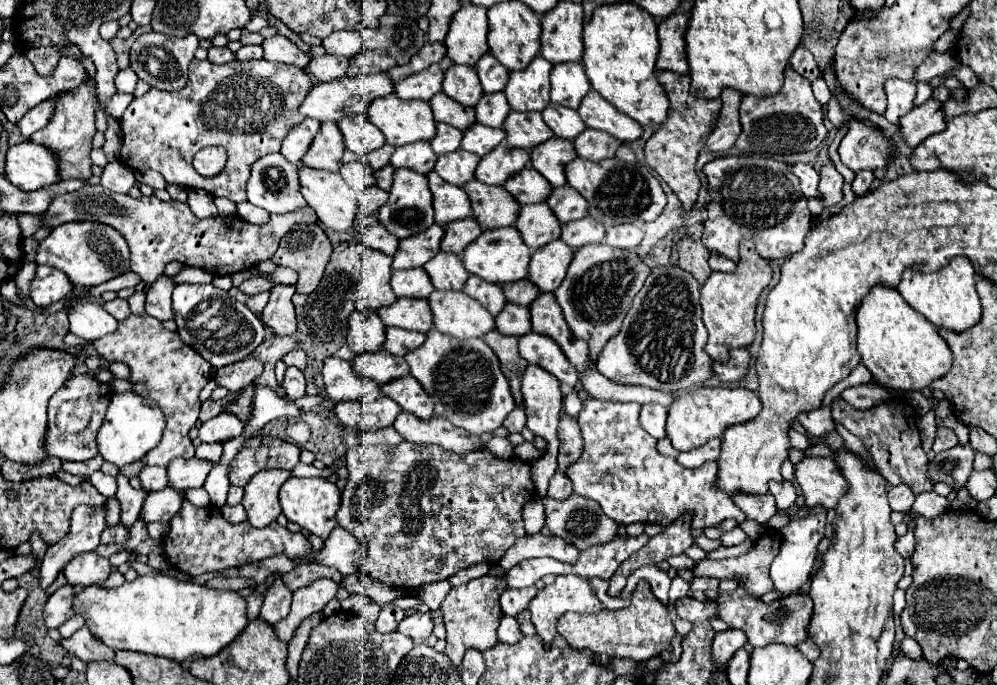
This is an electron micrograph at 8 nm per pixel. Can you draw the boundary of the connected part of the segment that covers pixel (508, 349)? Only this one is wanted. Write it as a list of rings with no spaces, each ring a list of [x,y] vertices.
[[[492,330],[492,332],[488,332],[484,336],[484,342],[496,352],[496,356],[498,356],[498,360],[502,364],[502,372],[510,382],[512,396],[514,396],[516,404],[522,406],[520,382],[522,382],[522,374],[524,374],[528,362],[518,352],[518,338],[516,336],[504,336],[498,330]]]

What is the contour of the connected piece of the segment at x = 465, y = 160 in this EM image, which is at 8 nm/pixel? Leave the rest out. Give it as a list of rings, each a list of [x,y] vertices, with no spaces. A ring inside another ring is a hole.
[[[456,150],[452,154],[438,156],[434,170],[444,182],[454,184],[454,186],[464,186],[466,182],[474,180],[474,170],[478,166],[478,160],[480,156]]]

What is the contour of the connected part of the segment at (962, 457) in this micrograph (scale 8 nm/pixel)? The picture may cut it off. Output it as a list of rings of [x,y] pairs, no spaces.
[[[958,444],[946,452],[936,454],[936,460],[928,464],[930,478],[934,482],[944,482],[950,488],[966,486],[972,470],[974,470],[974,450],[966,444]]]

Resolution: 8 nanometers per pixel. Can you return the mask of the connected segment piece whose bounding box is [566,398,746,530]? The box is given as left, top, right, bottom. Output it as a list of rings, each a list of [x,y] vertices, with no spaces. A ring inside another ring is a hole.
[[[596,398],[584,402],[578,417],[584,441],[582,454],[566,472],[574,482],[576,494],[596,500],[608,518],[624,522],[626,526],[632,522],[656,522],[668,526],[686,512],[692,512],[694,516],[700,514],[700,530],[716,526],[726,518],[734,518],[736,522],[746,520],[730,496],[718,490],[718,464],[706,462],[700,468],[688,470],[674,458],[658,454],[656,440],[646,436],[638,424],[638,412],[640,406],[634,402]]]

